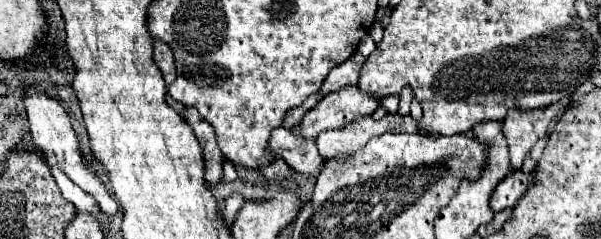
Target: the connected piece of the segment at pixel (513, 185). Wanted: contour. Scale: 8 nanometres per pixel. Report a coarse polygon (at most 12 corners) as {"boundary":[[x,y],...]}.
{"boundary":[[527,155],[491,195],[491,209],[515,207],[529,187],[537,161]]}

